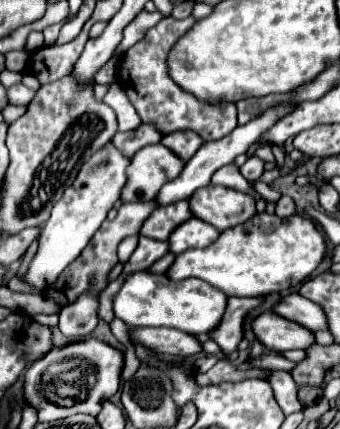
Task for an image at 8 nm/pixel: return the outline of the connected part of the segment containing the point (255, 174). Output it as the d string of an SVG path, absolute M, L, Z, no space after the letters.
M250 157L250 159L240 167L240 173L242 173L248 181L256 181L256 179L262 177L264 165L266 165L266 161L262 161L262 159L258 159L258 157Z

